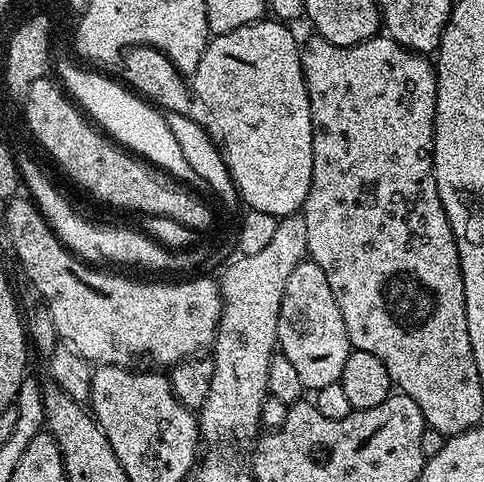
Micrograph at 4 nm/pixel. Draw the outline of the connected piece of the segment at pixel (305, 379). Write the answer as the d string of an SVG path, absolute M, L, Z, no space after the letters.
M310 259L298 263L290 279L286 279L276 340L279 352L284 353L290 363L294 363L305 390L315 391L339 382L350 352L346 323L342 319L342 311L338 311L334 291L330 291L330 282L322 267Z

